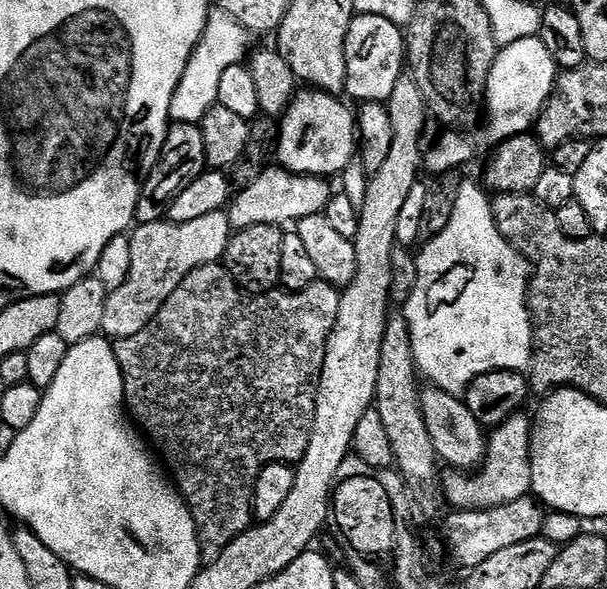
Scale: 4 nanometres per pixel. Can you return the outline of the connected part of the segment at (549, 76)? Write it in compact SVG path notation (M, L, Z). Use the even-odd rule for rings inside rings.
M537 35L511 42L498 51L487 78L485 103L483 105L483 129L490 146L502 144L513 136L524 136L536 125L545 104L551 98L557 81L557 63L547 54L547 46Z

